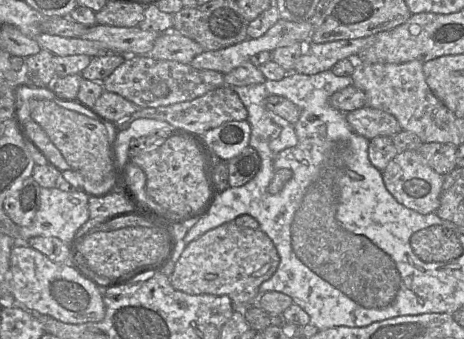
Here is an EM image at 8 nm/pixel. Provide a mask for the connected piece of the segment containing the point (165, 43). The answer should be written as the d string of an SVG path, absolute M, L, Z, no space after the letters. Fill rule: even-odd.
M174 30L162 33L156 39L148 55L155 60L171 60L182 64L190 64L203 47L194 40L177 33Z

